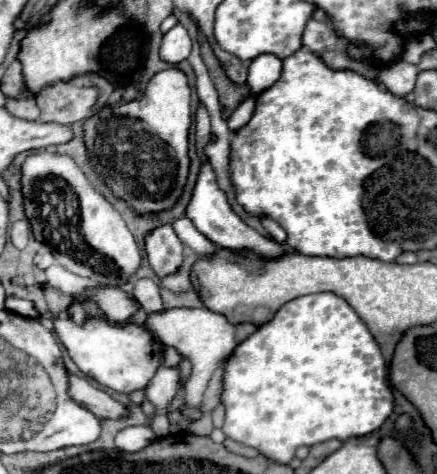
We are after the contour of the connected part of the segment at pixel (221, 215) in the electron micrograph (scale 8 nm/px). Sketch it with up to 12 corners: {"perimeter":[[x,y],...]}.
{"perimeter":[[204,162],[186,216],[218,248],[286,254],[230,208]]}

